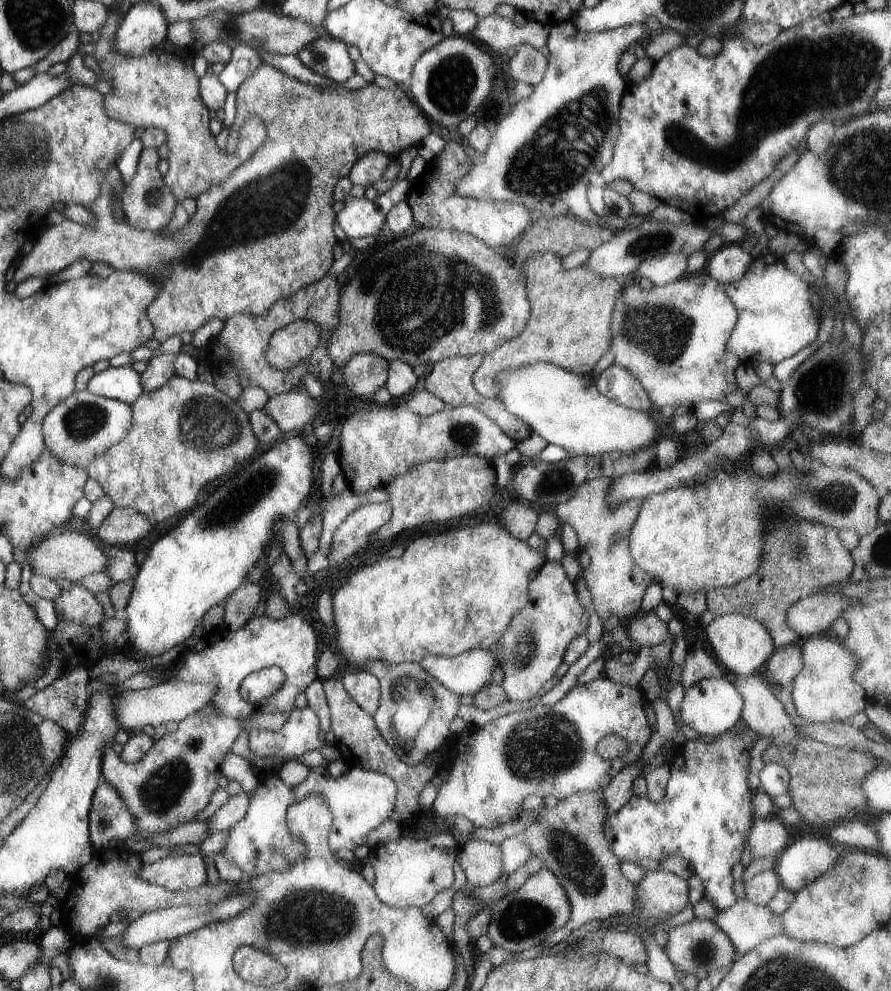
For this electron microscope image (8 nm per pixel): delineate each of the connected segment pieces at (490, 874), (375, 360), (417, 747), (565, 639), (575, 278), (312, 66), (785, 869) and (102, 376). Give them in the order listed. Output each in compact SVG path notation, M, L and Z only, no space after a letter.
M470 839L457 851L465 872L465 880L474 887L483 887L503 875L500 847L482 839Z
M358 353L345 364L342 374L352 394L364 400L372 399L373 394L385 386L389 360L372 353Z
M369 661L362 668L378 678L381 699L373 719L382 738L407 765L417 765L426 755L450 741L449 728L457 717L460 697L433 679L419 663L392 664Z
M547 560L537 570L536 577L530 581L526 606L516 614L502 638L496 643L498 656L495 660L497 666L500 666L504 672L501 685L508 700L516 702L531 700L535 697L544 684L554 676L558 666L562 664L567 646L571 643L571 640L586 632L588 613L578 601L574 586L575 584L572 584L568 579L566 571L560 564Z
M552 251L530 255L521 268L531 315L518 336L485 354L482 362L476 365L474 385L483 397L497 396L496 375L527 364L552 363L579 375L592 375L594 366L611 345L611 318L623 289L622 280L592 272L583 264L565 269L561 265L561 256Z
M327 35L313 40L313 43L307 44L295 55L312 72L342 84L355 73L348 47L342 40Z
M803 837L780 852L774 870L781 886L793 893L835 867L842 848L823 839Z
M131 366L112 367L94 373L85 388L88 392L131 405L145 390L141 374Z

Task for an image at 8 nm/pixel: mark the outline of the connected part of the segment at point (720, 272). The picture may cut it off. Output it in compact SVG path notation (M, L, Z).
M726 243L707 257L704 272L727 285L746 272L751 260L749 252L744 252L739 244Z

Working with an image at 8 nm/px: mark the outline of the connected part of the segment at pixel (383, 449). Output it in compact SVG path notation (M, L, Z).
M388 404L374 410L363 408L349 415L343 423L337 452L339 465L348 488L356 494L386 486L424 461L441 461L464 455L494 460L504 457L517 445L493 420L468 405L446 406L436 414L420 416L410 412L404 404Z

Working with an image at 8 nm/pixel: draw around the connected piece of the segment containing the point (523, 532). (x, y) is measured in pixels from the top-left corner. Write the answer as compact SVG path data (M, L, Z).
M516 502L501 512L500 522L515 539L525 541L535 532L539 511L529 504L521 505Z

